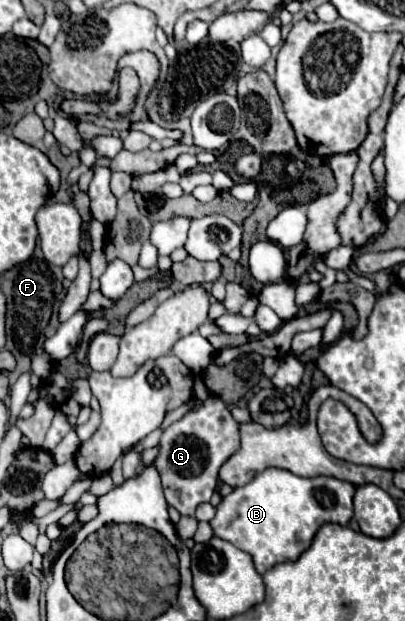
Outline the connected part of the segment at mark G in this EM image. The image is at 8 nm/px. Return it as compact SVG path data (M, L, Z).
M212 395L200 407L186 413L180 421L172 423L164 431L160 439L160 453L154 459L154 467L162 477L168 505L178 509L180 515L194 515L200 503L210 501L218 487L218 469L234 451L238 451L238 439L238 423L226 409L224 401Z

